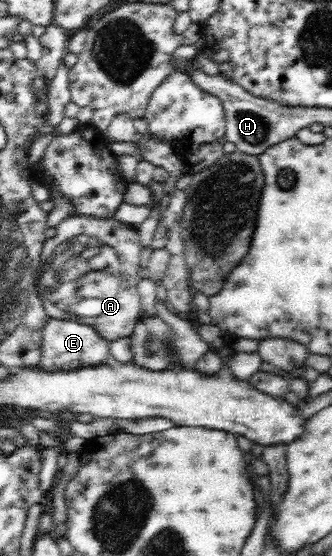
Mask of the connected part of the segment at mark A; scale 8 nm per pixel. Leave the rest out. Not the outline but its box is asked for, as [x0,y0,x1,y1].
[38,216,143,341]

